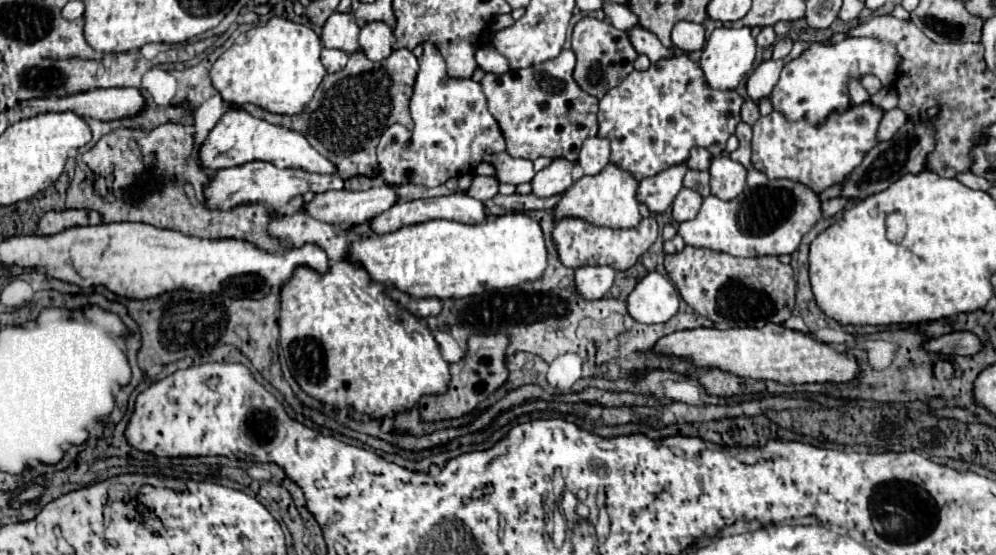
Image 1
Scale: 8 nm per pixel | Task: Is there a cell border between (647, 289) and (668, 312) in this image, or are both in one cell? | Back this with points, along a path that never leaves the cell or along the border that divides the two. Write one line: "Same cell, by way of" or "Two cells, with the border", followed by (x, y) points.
Same cell, by way of (658, 300)

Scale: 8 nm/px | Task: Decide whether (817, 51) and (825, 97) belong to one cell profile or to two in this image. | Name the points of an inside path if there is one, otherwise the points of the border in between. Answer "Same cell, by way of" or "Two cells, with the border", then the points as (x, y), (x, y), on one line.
Same cell, by way of (835, 73)

